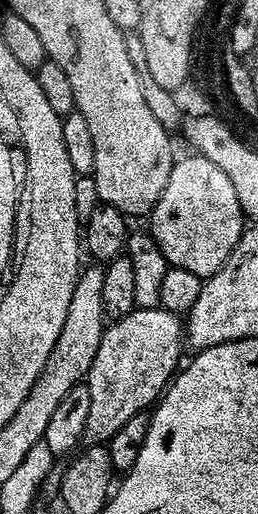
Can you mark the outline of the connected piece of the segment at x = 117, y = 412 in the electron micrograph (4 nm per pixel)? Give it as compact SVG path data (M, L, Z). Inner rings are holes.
M136 308L126 318L111 321L86 377L90 390L88 436L96 442L111 442L126 422L147 413L177 375L184 348L185 321L164 308Z

